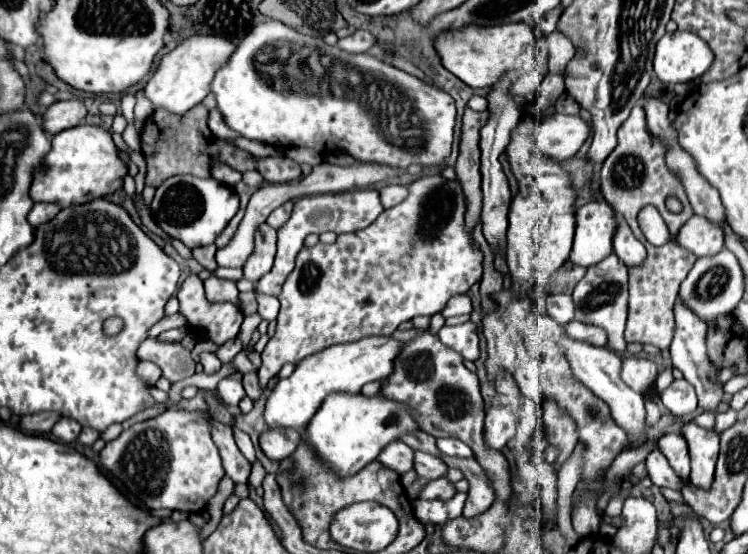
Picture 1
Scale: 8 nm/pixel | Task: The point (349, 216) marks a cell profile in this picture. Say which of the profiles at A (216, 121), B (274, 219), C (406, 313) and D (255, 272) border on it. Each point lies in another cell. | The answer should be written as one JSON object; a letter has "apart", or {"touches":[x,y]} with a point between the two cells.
{"A":"apart","B":{"touches":[289,216]},"C":{"touches":[290,271]},"D":{"touches":[273,260]}}

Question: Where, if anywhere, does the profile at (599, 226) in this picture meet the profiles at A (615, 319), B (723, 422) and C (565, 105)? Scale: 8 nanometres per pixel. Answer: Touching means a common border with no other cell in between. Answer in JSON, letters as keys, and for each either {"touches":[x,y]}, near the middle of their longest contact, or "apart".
{"A":{"touches":[601,260]},"B":"apart","C":"apart"}

